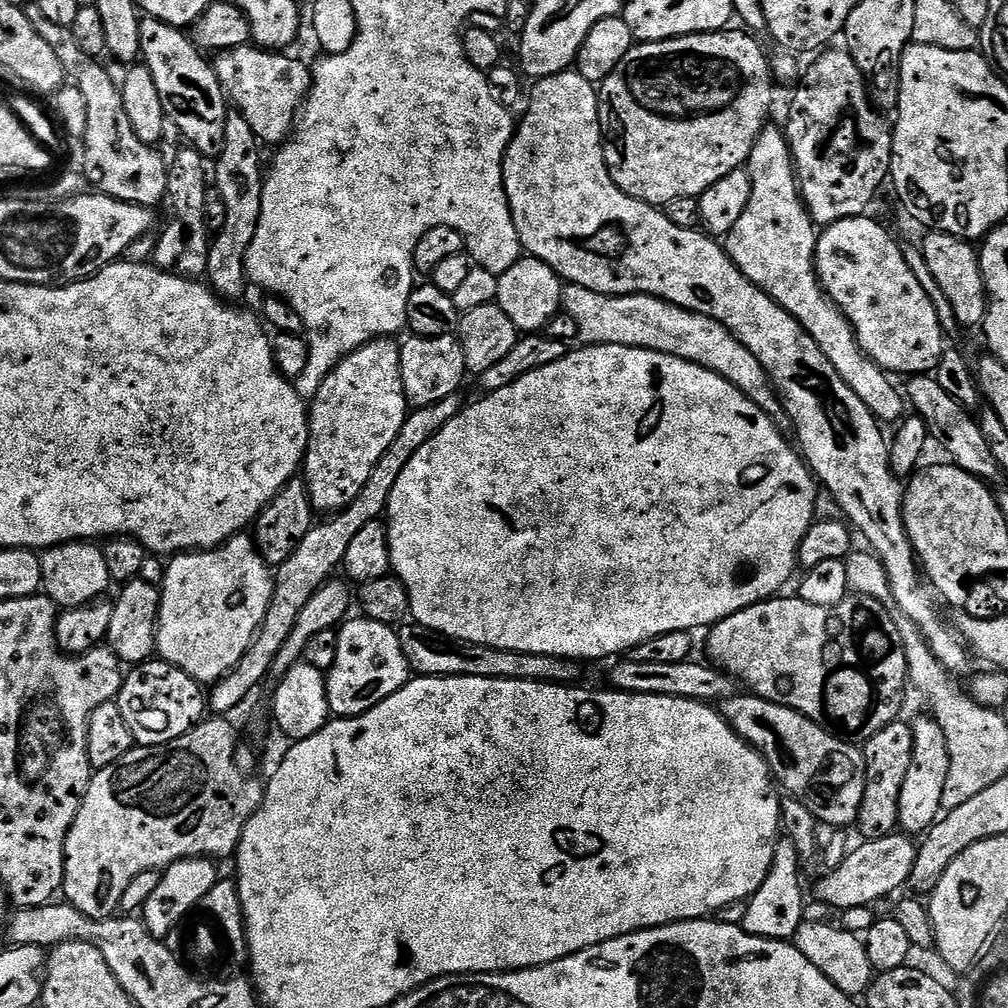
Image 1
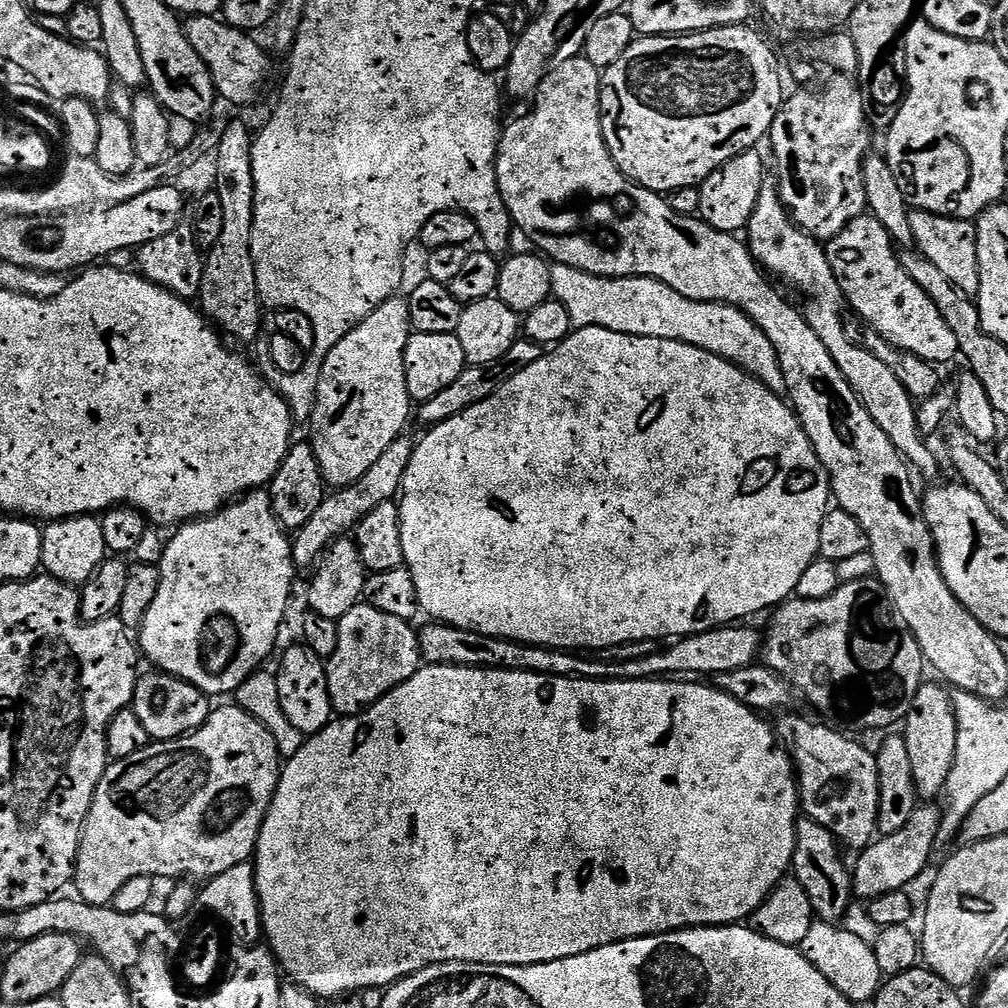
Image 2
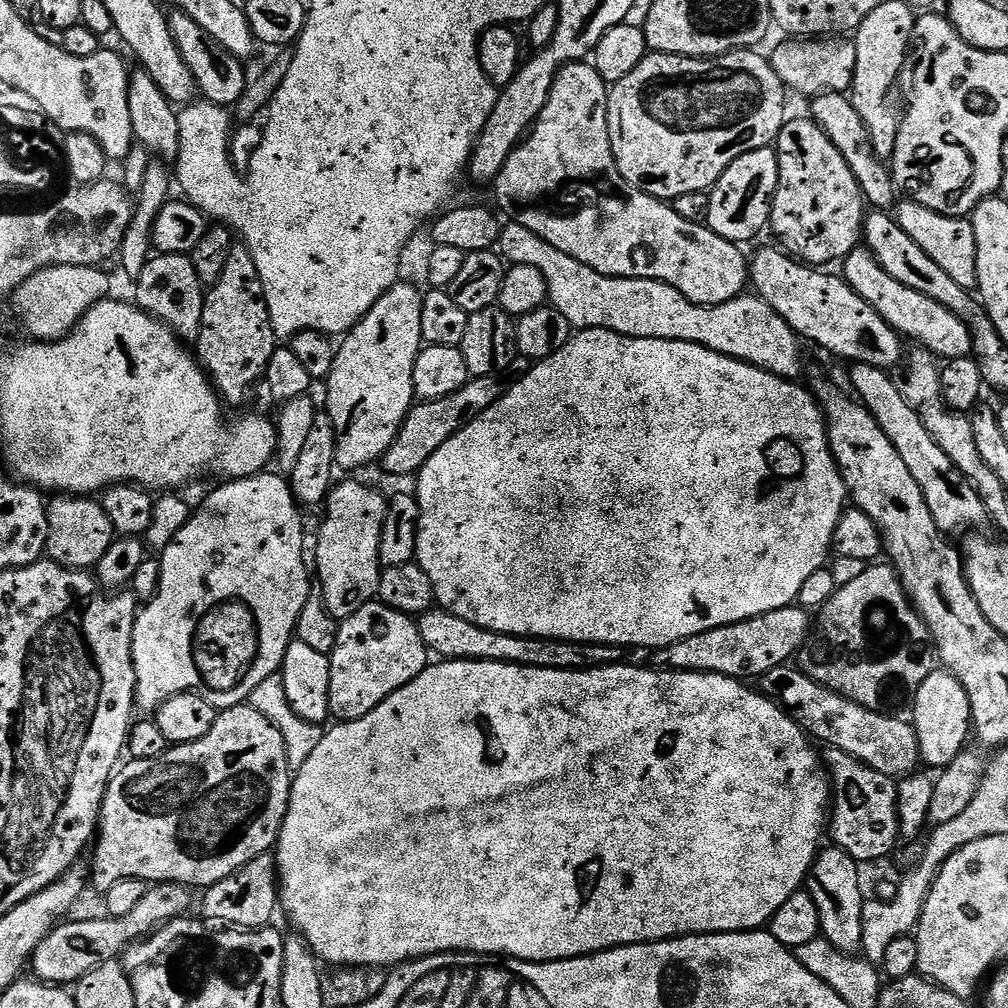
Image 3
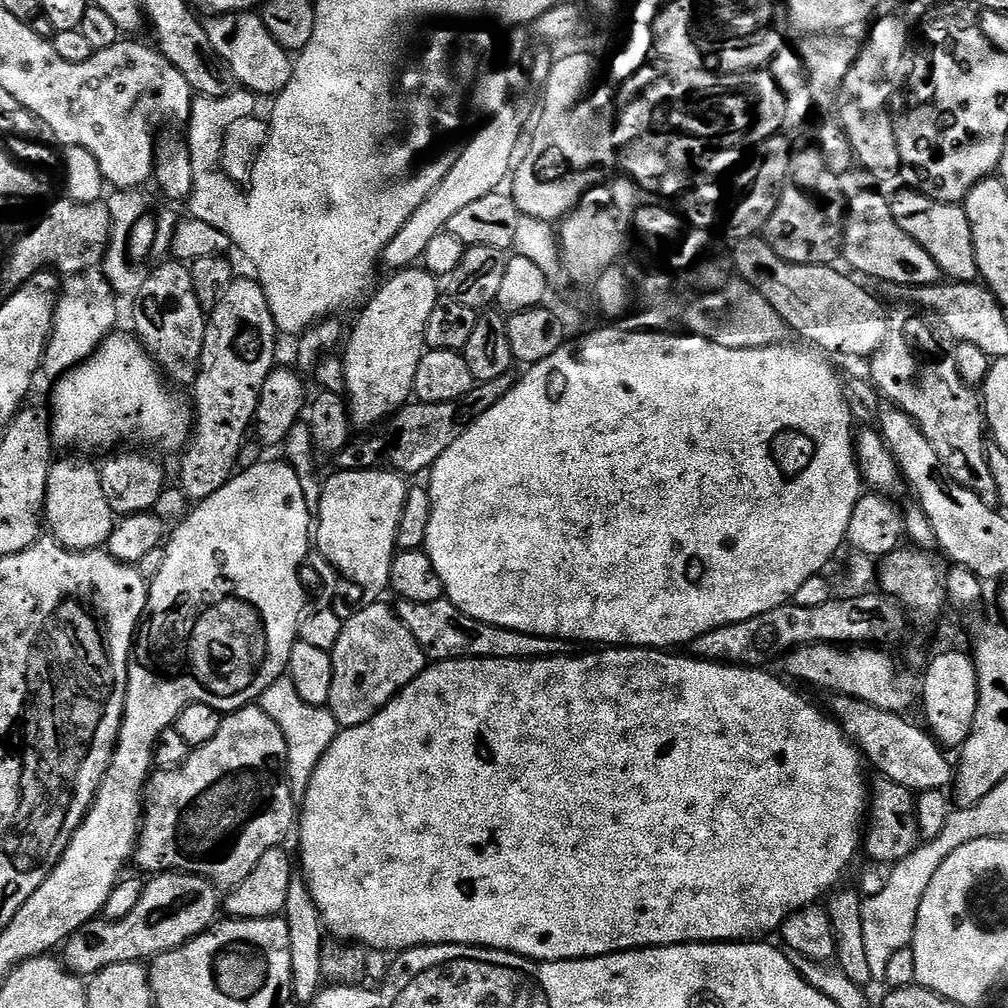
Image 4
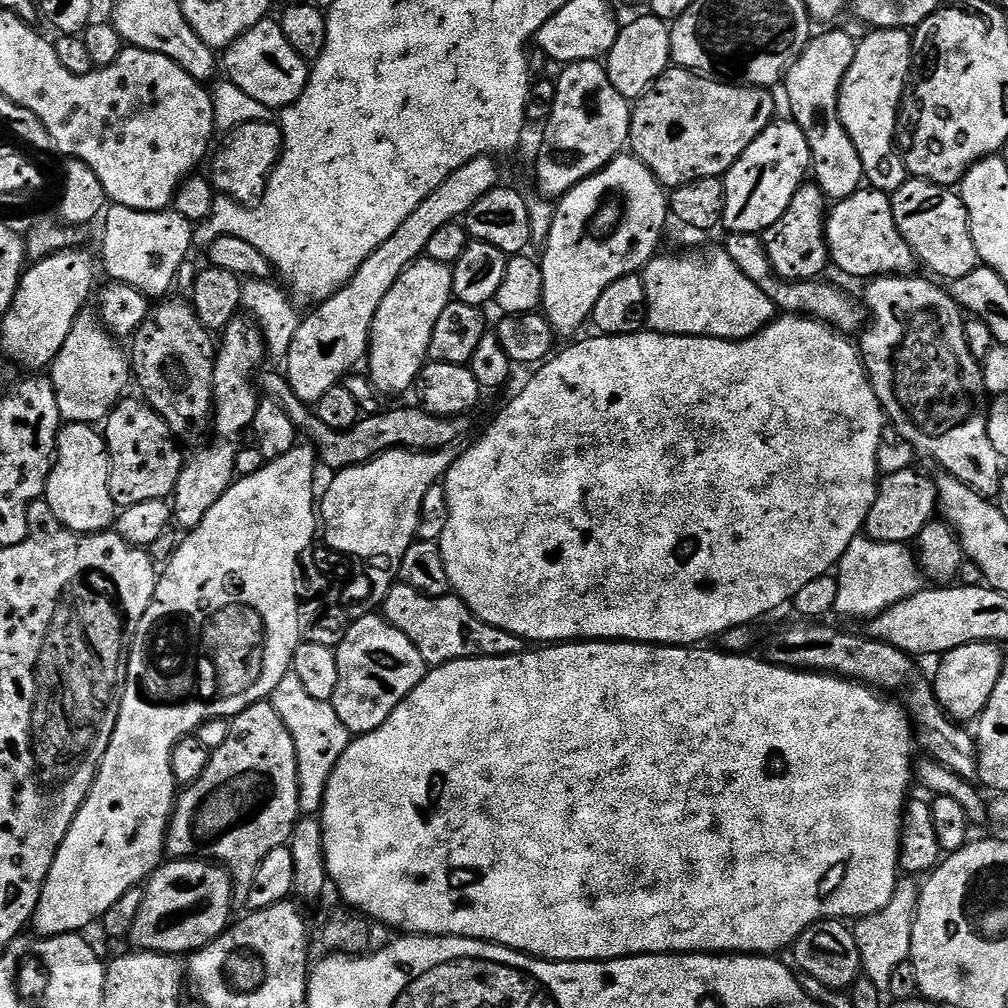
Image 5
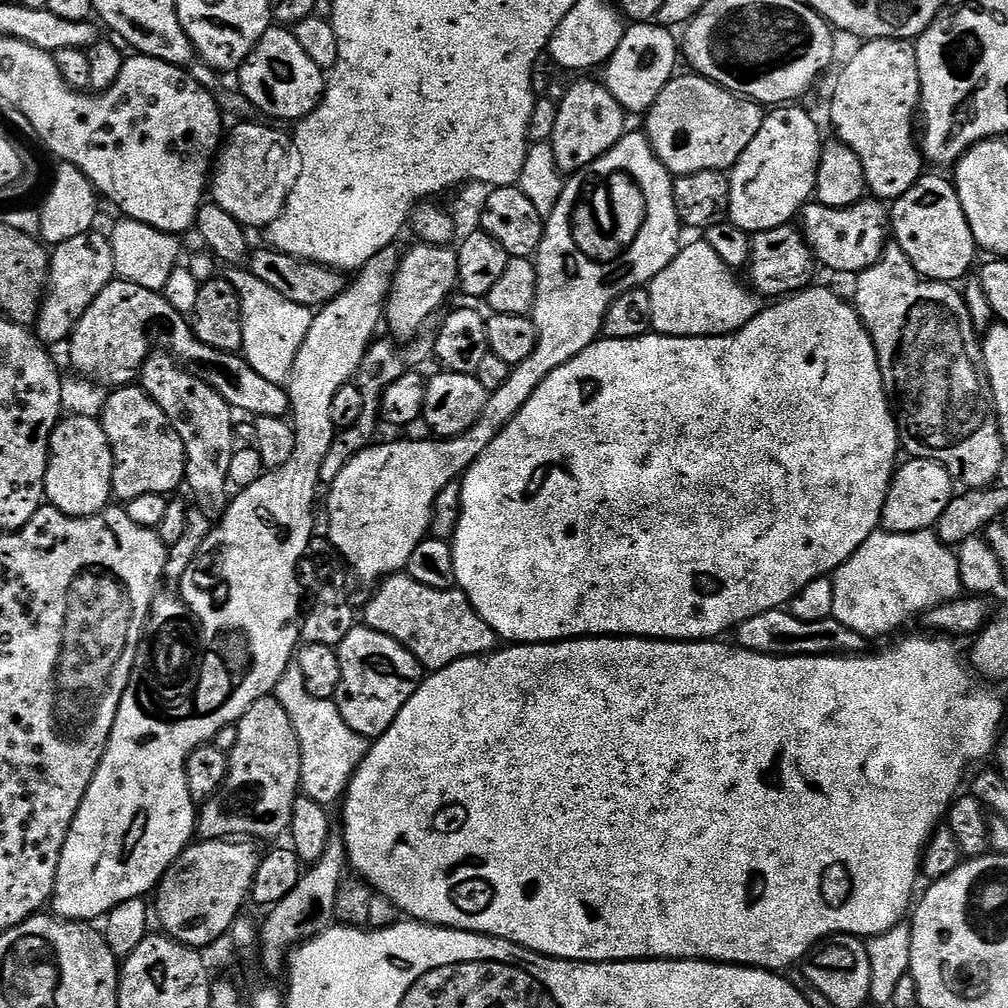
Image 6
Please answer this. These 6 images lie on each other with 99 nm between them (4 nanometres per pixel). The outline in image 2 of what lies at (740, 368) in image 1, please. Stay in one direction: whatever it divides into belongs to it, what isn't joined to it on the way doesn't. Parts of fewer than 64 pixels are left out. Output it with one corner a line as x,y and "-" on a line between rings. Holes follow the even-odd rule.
552,264
548,273
552,296
566,306
573,329
601,328
627,336
689,344
738,365
762,381
771,392
784,394
788,391
778,354
774,346
770,346
770,338
766,338
766,334
762,334
760,327
744,312
728,304
694,302
690,298
682,298
678,290
670,290
670,286
662,282
641,276
632,276
627,280
606,280
565,264

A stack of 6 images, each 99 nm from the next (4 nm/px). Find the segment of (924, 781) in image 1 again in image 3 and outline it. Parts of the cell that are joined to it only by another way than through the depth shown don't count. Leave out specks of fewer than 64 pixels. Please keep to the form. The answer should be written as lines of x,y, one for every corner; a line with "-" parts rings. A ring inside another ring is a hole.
932,672
930,678
922,682
911,705
911,712
910,720
920,743
920,758
925,765
929,764
930,767
936,768
935,770
942,770
950,762
954,762
954,758
958,758
960,752
965,751
967,744
964,743
968,740
968,732
970,736
973,731
972,707
962,682
958,682
958,678
954,678
951,672

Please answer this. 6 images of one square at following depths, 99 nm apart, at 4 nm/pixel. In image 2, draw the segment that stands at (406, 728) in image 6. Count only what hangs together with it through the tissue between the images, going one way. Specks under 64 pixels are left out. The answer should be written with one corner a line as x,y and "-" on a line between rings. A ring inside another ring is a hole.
429,664
429,665
427,665
427,666
424,666
424,667
421,667
421,669
420,669
420,671
419,671
419,672
415,672
415,674
414,674
414,675
412,675
412,677
411,677
411,678
410,678
410,679
408,679
408,680
407,680
407,681
406,681
406,682
402,682
402,683
401,683
401,684
399,684
399,685
398,685
398,686
397,686
397,688
395,688
395,689
394,689
394,690
393,690
393,692
390,692
390,693
388,693
388,695
386,695
386,696
383,696
383,697
382,697
382,698
381,698
381,699
380,699
380,701
379,701
379,702
377,702
377,703
376,703
376,704
374,704
374,705
372,705
372,707
371,707
371,708
368,708
368,709
367,709
367,710
366,710
366,711
364,711
364,712
362,712
362,713
360,713
360,715
358,715
358,716
346,716
346,717
343,717
343,718
336,718
336,719
333,719
333,720
332,720
332,721
331,721
331,722
330,722
330,723
329,723
329,724
327,724
327,726
326,726
326,727
324,727
324,729
323,729
323,730
322,730
322,731
321,731
321,732
317,732
317,733
316,733
316,735
315,735
315,736
310,736
310,737
307,737
307,739
305,739
305,741
304,741
304,745
303,745
303,746
302,746
302,750
298,750
298,754
294,754
294,755
293,755
293,756
289,756
289,757
287,757
287,760
286,760
286,763
285,763
285,764
284,764
284,765
283,765
283,767
281,767
281,769
280,769
280,781
279,781
279,782
278,782
278,786
277,786
277,787
276,787
276,793
275,793
275,794
274,794
274,798
273,798
273,799
272,799
272,805
271,805
271,806
270,806
270,810
269,810
269,811
268,811
268,813
267,813
267,814
266,814
266,818
265,818
265,819
264,819
264,825
263,825
263,826
262,826
262,830
261,830
261,831
260,831
260,834
259,834
259,836
258,836
258,842
257,842
257,843
256,843
256,855
255,855
255,857
254,857
254,863
255,863
255,866
256,866
256,889
257,889
257,890
258,890
258,898
259,898
259,899
260,899
260,913
261,913
261,914
262,914
262,926
263,926
263,927
264,927
264,931
263,931
263,933
262,933
262,936
263,936
263,939
264,939
264,940
265,940
265,941
266,941
266,944
267,944
267,947
268,947
268,948
269,948
269,949
270,949
270,951
271,951
271,953
272,953
272,955
273,955
273,956
275,956
275,957
276,957
276,962
277,962
277,964
279,964
279,965
280,965
280,967
281,967
281,969
282,969
282,972
283,972
283,975
284,975
284,976
285,976
285,977
287,977
287,979
288,979
288,980
289,980
289,981
291,981
291,983
293,983
293,984
298,984
298,985
300,985
300,987
302,987
302,988
305,988
305,989
306,989
306,990
307,990
307,992
310,992
310,993
312,993
312,995
313,995
313,996
315,996
315,997
317,997
317,998
319,998
319,999
320,999
320,1000
321,1000
321,1001
324,1001
324,1002
331,1002
331,1001
333,1001
333,1000
335,1000
335,999
337,999
337,998
339,998
339,997
341,997
341,996
347,996
347,995
349,995
349,994
364,994
364,993
367,993
367,992
368,992
368,991
369,991
369,990
368,990
368,989
367,989
367,988
380,988
380,989
379,989
379,990
387,990
387,989
389,989
389,988
391,988
391,987
392,987
392,985
393,985
393,984
396,984
396,983
398,983
398,982
399,982
399,981
400,981
400,980
401,980
401,979
402,979
402,978
406,978
406,977
407,977
407,976
409,976
409,975
410,975
410,974
418,974
418,970
426,970
426,966
434,966
434,965
435,965
435,964
449,964
449,963
450,963
450,962
466,962
466,963
467,963
467,964
505,964
505,965
506,965
506,966
526,966
526,965
527,965
527,964
555,964
555,963
557,963
557,962
559,962
559,960
561,960
561,959
562,959
562,958
570,958
570,957
571,957
571,956
577,956
577,955
578,955
578,954
586,954
586,953
587,953
587,952
589,952
589,951
590,951
590,950
598,950
598,949
599,949
599,948
601,948
601,947
602,947
602,946
610,946
610,945
611,945
611,944
617,944
617,943
618,943
618,942
622,942
622,941
623,941
623,940
633,940
633,939
634,939
634,938
642,938
642,937
643,937
643,936
657,936
657,935
658,935
658,934
662,934
662,933
663,933
663,932
676,932
676,931
677,931
677,930
678,930
678,929
679,929
679,928
711,928
711,927
713,927
713,926
736,926
736,925
739,925
739,924
740,924
740,923
741,923
741,922
744,922
744,921
747,921
747,920
748,920
748,919
749,919
749,917
751,917
751,915
752,915
752,913
754,913
754,912
756,912
756,911
757,911
757,910
758,910
758,906
762,906
762,902
763,902
763,901
764,901
764,899
766,899
766,898
767,898
767,897
768,897
768,895
770,895
770,894
771,894
771,893
772,893
772,892
773,892
773,891
774,891
774,889
775,889
775,888
776,888
776,887
777,887
777,886
778,886
778,885
780,885
780,883
781,883
781,882
783,882
783,881
784,881
784,879
786,879
786,877
787,877
787,876
788,876
788,875
789,875
789,872
790,872
790,869
791,869
791,867
792,867
792,859
793,859
793,858
794,858
794,852
795,852
795,850
796,850
796,821
797,821
797,819
798,819
798,817
799,817
799,816
800,816
800,815
801,815
801,812
802,812
802,809
801,809
801,806
800,806
800,793
799,793
799,791
798,791
798,781
797,781
797,778
796,778
796,770
795,770
795,767
794,767
794,765
793,765
793,763
792,763
792,757
791,757
791,756
789,756
789,755
788,755
788,752
787,752
787,751
786,751
786,749
785,749
785,748
784,748
784,745
783,745
783,744
781,744
781,743
780,743
780,741
779,741
779,740
777,740
777,738
776,738
776,729
775,729
775,727
773,727
773,725
772,725
772,724
771,724
771,723
769,723
769,721
768,721
768,724
767,724
767,722
766,722
766,721
764,721
764,720
767,720
767,719
765,719
765,717
764,717
764,716
763,716
763,715
761,715
761,713
758,713
758,712
755,712
755,710
754,710
754,709
753,709
753,708
748,708
748,707
746,707
746,706
745,706
745,705
744,705
744,704
743,704
743,703
742,703
742,702
738,702
738,698
730,698
730,694
726,694
726,693
725,693
725,692
723,692
723,691
722,691
722,690
721,690
721,688
717,688
717,687
715,687
715,686
713,686
713,685
712,685
712,684
711,684
711,683
708,683
708,682
689,682
689,681
688,681
688,680
687,680
687,679
684,679
684,678
655,678
655,679
646,679
646,680
585,680
585,679
576,679
576,678
574,678
574,677
556,677
556,676
544,676
544,675
540,675
540,674
538,674
538,673
530,673
530,672
511,672
511,671
510,671
510,669
494,669
494,668
476,668
476,667
460,667
460,666
458,666
458,665
434,665
434,664

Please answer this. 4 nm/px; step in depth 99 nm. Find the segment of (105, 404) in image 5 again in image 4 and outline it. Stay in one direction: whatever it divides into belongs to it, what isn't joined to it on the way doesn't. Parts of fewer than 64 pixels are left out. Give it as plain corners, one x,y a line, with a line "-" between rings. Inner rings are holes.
92,272
69,277
57,299
55,324
41,364
43,375
52,376
51,379
54,380
59,379
91,358
115,331
118,303
117,294
103,275

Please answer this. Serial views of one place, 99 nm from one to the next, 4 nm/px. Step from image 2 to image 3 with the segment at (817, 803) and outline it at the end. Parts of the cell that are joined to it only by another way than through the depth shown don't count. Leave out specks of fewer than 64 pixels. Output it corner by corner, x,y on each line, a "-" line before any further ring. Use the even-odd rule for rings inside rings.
828,748
827,751
823,753
822,759
826,765
826,771
830,777
831,787
834,789
834,799
830,804
830,840
832,836
831,843
835,845
835,847
841,848
842,850
846,850
846,854
850,854
850,858
854,858
857,864
861,866
867,866
867,864
872,864
875,860
884,860
888,855
891,854
892,851
896,848
896,840
899,841
901,839
900,835
900,822
898,820
898,784
895,779
891,776
887,776
886,774
878,774
878,770
874,770
870,766
866,766
862,763
858,758
854,758
850,754
846,754
842,750
838,750
837,748

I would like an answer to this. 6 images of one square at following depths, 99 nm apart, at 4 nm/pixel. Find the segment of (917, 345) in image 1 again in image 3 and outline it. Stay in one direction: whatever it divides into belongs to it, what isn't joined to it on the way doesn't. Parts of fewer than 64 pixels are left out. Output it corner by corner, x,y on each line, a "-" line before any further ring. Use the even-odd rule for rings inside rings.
857,246
849,256
842,261
842,279
882,318
895,332
899,332
905,341
917,340
921,349
927,350
941,361
957,360
963,356
972,356
972,332
946,306
934,302
934,298
926,298
926,294
918,294
918,290
910,290
910,286
902,286
898,278
890,278
886,270
874,258
867,247

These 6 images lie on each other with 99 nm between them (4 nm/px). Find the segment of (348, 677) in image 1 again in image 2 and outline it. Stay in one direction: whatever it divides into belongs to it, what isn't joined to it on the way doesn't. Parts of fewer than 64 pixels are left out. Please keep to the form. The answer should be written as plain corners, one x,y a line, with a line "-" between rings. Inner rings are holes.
365,602
339,621
339,626
338,650
326,661
328,693
337,717
360,715
419,672
425,663
422,632
413,621
386,614

